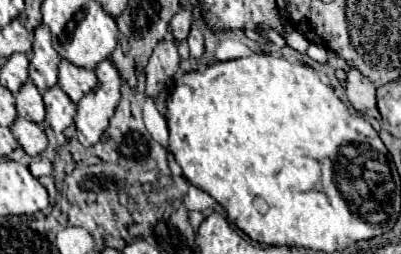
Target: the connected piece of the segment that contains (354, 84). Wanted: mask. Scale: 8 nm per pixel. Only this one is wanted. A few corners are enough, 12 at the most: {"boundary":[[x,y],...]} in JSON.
{"boundary":[[355,68],[347,72],[347,98],[363,114],[381,118],[375,86]]}

